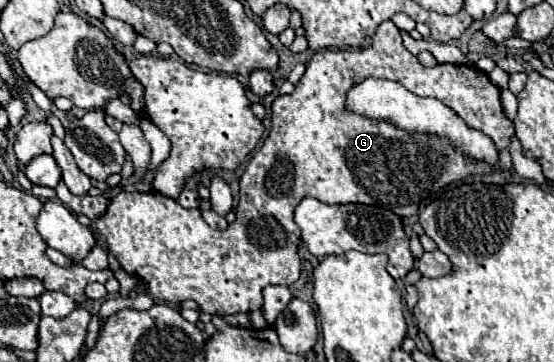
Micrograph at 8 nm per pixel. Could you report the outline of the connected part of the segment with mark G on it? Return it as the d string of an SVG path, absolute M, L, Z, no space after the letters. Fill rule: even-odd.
M382 22L374 34L374 42L372 46L364 48L364 50L320 50L312 56L312 60L308 62L306 66L306 72L304 76L300 78L300 82L296 84L294 92L290 96L278 96L272 104L272 132L270 136L264 140L262 148L252 156L252 160L248 162L242 178L240 178L240 202L238 202L238 208L236 208L236 220L232 224L228 224L226 230L210 230L210 226L202 220L200 216L200 210L186 210L182 208L176 200L168 198L168 196L162 196L160 192L152 190L152 192L120 192L116 196L110 198L108 202L108 208L106 212L92 220L92 226L94 226L94 232L100 236L102 244L108 248L108 252L118 260L118 264L122 266L124 272L128 274L134 274L142 280L146 280L146 284L150 286L150 294L158 300L164 300L164 302L170 302L170 304L178 304L178 302L184 302L184 300L194 300L198 302L198 306L208 312L208 314L240 314L240 312L248 312L248 310L254 310L254 308L260 308L262 306L262 290L268 286L268 284L292 284L298 280L300 276L300 258L298 258L298 244L300 244L300 228L296 226L294 222L294 208L298 206L298 202L306 196L314 196L314 198L320 198L320 202L328 202L328 204L350 204L350 202L356 202L356 204L372 204L372 206L382 206L382 208L390 208L394 210L398 216L414 216L418 212L418 206L430 198L430 194L438 192L440 188L456 182L456 180L462 180L466 176L472 176L472 174L490 174L494 170L510 170L512 168L512 160L510 160L510 152L508 152L508 144L510 144L510 138L514 136L514 124L504 116L502 112L502 104L500 104L500 90L488 80L488 76L484 72L480 72L478 68L470 68L470 66L462 66L462 64L438 64L434 68L426 68L418 62L418 58L414 54L410 54L404 44L402 44L402 36L400 36L400 30L390 22ZM368 76L374 76L374 78L386 78L386 80L396 80L400 84L404 84L406 88L410 88L410 92L418 94L418 96L434 96L438 98L440 102L444 102L446 106L450 106L452 110L458 112L460 118L464 118L464 122L470 126L470 128L476 128L480 132L484 132L486 136L490 136L498 148L500 148L500 164L496 168L490 168L488 164L484 162L470 162L466 160L454 146L450 146L446 140L440 140L436 136L424 136L424 134L408 134L408 132L402 132L398 130L396 126L388 124L388 122L374 122L370 118L364 118L364 116L358 116L358 114L352 114L352 112L346 112L346 92L362 82L364 78Z

